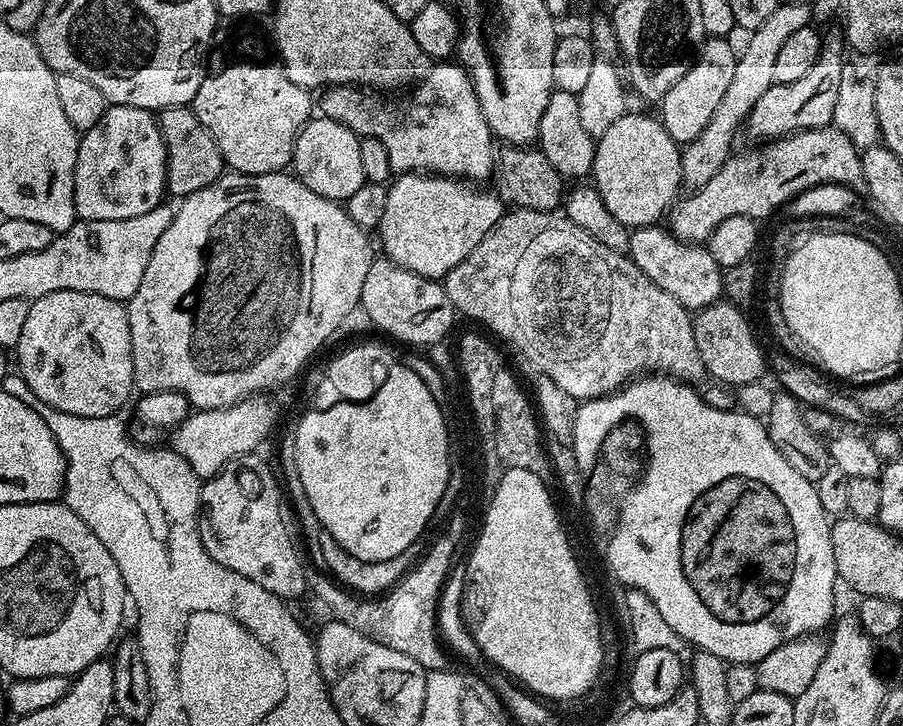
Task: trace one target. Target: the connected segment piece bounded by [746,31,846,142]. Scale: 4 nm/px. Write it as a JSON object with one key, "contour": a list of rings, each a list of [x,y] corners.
{"contour":[[[843,31],[823,37],[818,62],[806,70],[803,78],[789,84],[776,84],[775,94],[758,98],[746,121],[746,132],[752,142],[771,142],[793,132],[808,132],[811,128],[827,128],[834,118],[834,105],[838,102],[838,86],[842,82],[842,70],[846,67],[846,36]]]}

